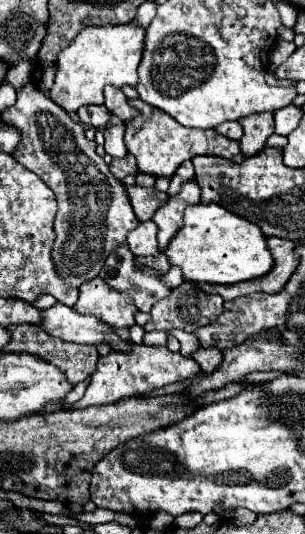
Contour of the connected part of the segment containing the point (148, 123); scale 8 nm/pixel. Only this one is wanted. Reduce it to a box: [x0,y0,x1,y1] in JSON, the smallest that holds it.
[126,99,244,179]

